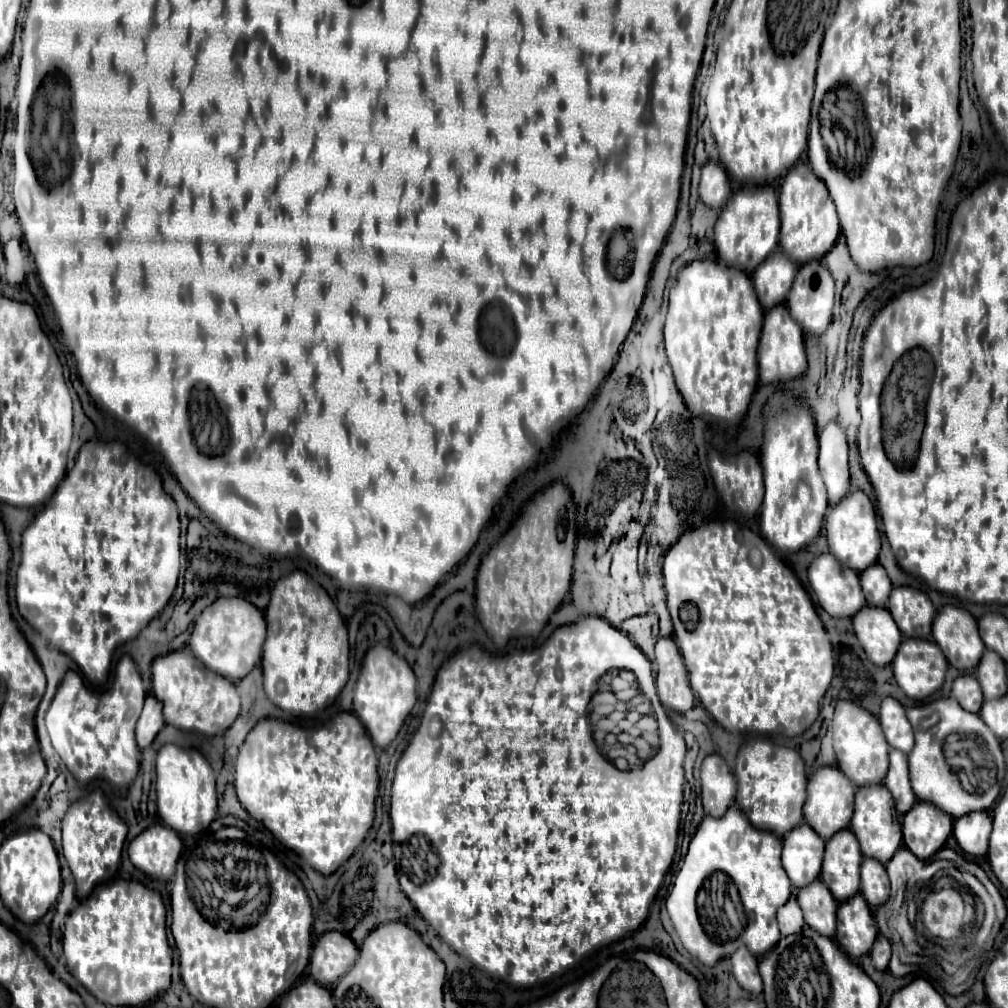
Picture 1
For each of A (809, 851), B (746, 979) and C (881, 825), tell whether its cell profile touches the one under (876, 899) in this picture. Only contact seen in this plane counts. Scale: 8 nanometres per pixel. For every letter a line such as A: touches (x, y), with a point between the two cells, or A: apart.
A: apart
B: apart
C: touches (875, 859)

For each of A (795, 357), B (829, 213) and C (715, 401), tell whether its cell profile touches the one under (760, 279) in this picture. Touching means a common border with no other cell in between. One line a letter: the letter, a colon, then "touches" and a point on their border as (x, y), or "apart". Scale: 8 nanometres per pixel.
A: touches (775, 306)
B: touches (788, 257)
C: touches (759, 300)

